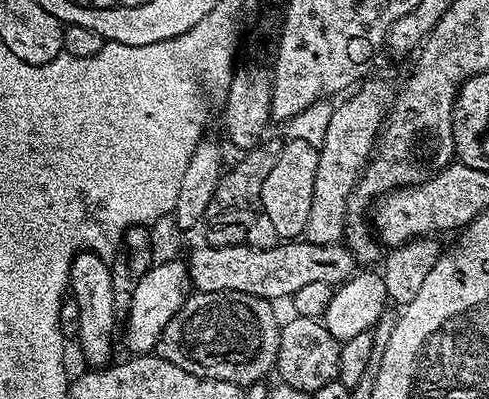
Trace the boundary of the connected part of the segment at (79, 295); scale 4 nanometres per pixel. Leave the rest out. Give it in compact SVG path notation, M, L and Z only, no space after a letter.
M83 250L73 255L69 273L69 290L77 305L77 338L81 341L81 354L93 368L110 365L113 354L113 325L119 322L115 308L115 292L111 288L111 266L106 259L90 250Z

